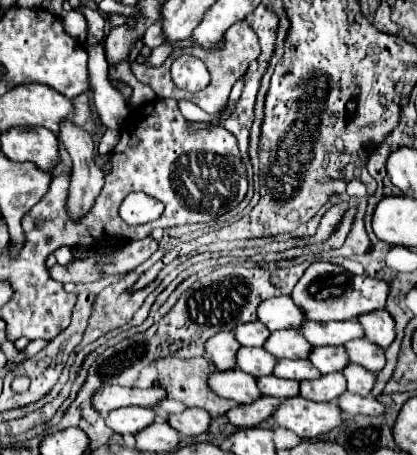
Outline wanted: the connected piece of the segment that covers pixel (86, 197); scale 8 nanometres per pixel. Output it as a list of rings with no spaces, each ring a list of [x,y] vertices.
[[[64,122],[60,126],[60,140],[74,162],[66,212],[70,220],[78,222],[92,210],[94,200],[104,186],[104,172],[96,166],[94,142],[88,132],[74,126],[72,122]]]

